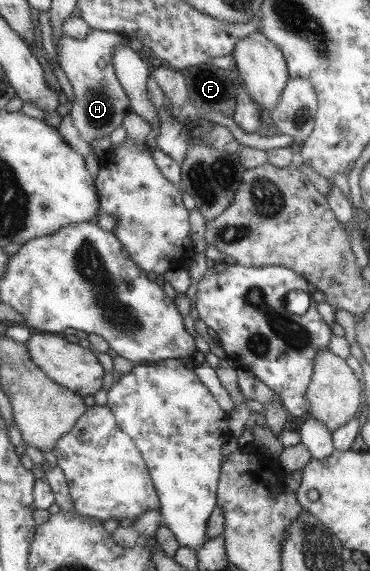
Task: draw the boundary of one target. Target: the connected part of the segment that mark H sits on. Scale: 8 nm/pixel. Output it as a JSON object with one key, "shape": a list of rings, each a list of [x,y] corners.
{"shape":[[[94,29],[90,31],[86,40],[78,40],[66,34],[60,43],[59,63],[76,95],[71,112],[74,126],[89,145],[98,147],[99,140],[109,137],[117,126],[121,126],[129,110],[129,100],[125,96],[126,92],[121,87],[120,80],[117,79],[112,62],[114,48],[125,44],[129,44],[129,40],[125,37]]]}

